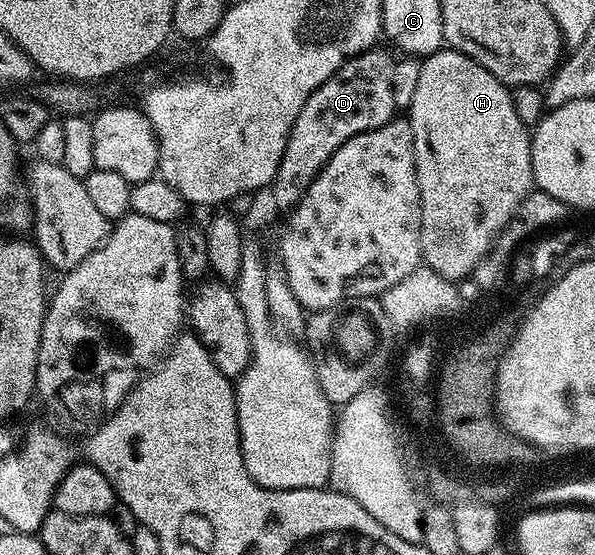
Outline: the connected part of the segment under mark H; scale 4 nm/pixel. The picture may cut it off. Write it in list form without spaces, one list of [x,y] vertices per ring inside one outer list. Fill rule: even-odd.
[[[439,49],[421,60],[420,78],[416,84],[416,94],[412,97],[408,108],[408,118],[412,129],[412,141],[414,142],[414,164],[416,165],[416,177],[420,189],[420,201],[422,212],[420,213],[420,249],[422,250],[422,263],[430,267],[440,277],[455,281],[465,280],[473,276],[476,265],[490,252],[494,239],[508,225],[508,221],[516,213],[516,209],[528,197],[534,187],[534,174],[532,173],[532,149],[530,141],[531,132],[522,124],[520,117],[516,117],[516,109],[512,109],[512,97],[510,88],[501,83],[484,65],[472,61],[464,53]]]

